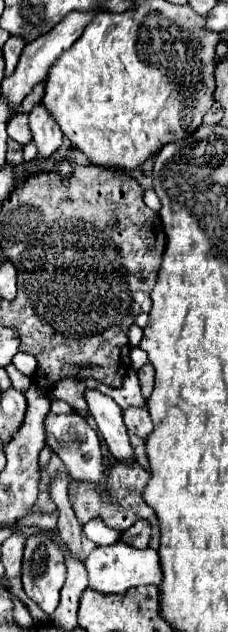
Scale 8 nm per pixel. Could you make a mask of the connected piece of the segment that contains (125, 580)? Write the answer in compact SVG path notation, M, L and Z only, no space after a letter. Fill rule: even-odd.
M121 541L109 545L109 547L95 547L89 557L83 559L83 565L87 567L89 575L89 589L101 593L101 595L111 595L111 593L125 593L131 587L139 585L159 585L163 579L161 565L159 565L159 555L153 549L133 549Z

